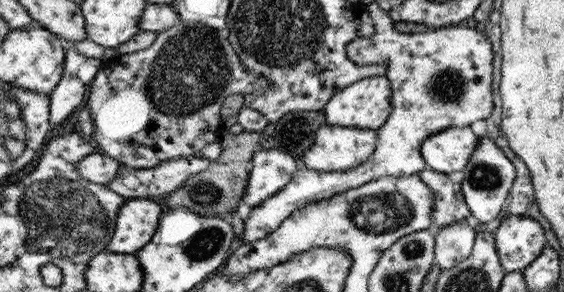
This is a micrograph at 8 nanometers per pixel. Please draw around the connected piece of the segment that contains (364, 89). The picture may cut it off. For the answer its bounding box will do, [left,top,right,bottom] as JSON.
[325,76,393,130]

